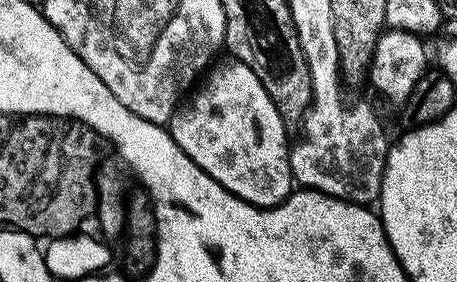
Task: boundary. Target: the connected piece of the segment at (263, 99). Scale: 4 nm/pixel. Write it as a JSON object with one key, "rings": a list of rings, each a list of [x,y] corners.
{"rings":[[[236,60],[228,61],[218,61],[204,75],[203,81],[192,91],[191,97],[178,106],[167,123],[169,135],[175,140],[175,144],[179,144],[179,148],[183,148],[183,152],[191,161],[199,164],[203,172],[210,174],[220,186],[227,188],[236,198],[242,198],[252,206],[262,208],[278,206],[295,190],[293,173],[289,167],[291,146],[288,141],[285,143],[287,123],[279,116],[263,84],[259,84],[259,76],[255,76],[255,72],[247,68],[247,64]]]}

